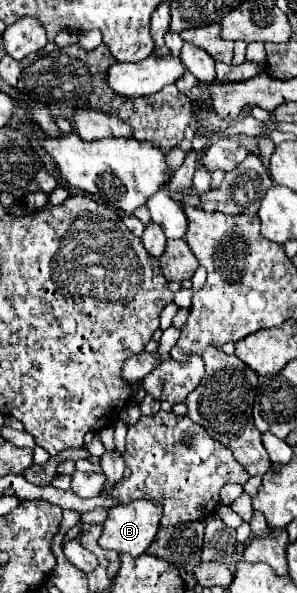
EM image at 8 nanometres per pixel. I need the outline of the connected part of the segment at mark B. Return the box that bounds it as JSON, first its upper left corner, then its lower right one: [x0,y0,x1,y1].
[99,500,163,558]

